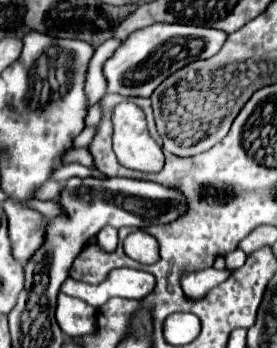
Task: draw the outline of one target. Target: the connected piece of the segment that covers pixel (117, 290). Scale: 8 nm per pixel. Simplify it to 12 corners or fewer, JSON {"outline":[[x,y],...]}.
{"outline":[[119,268],[99,286],[69,278],[60,291],[101,308],[113,296],[145,298],[149,272]]}

